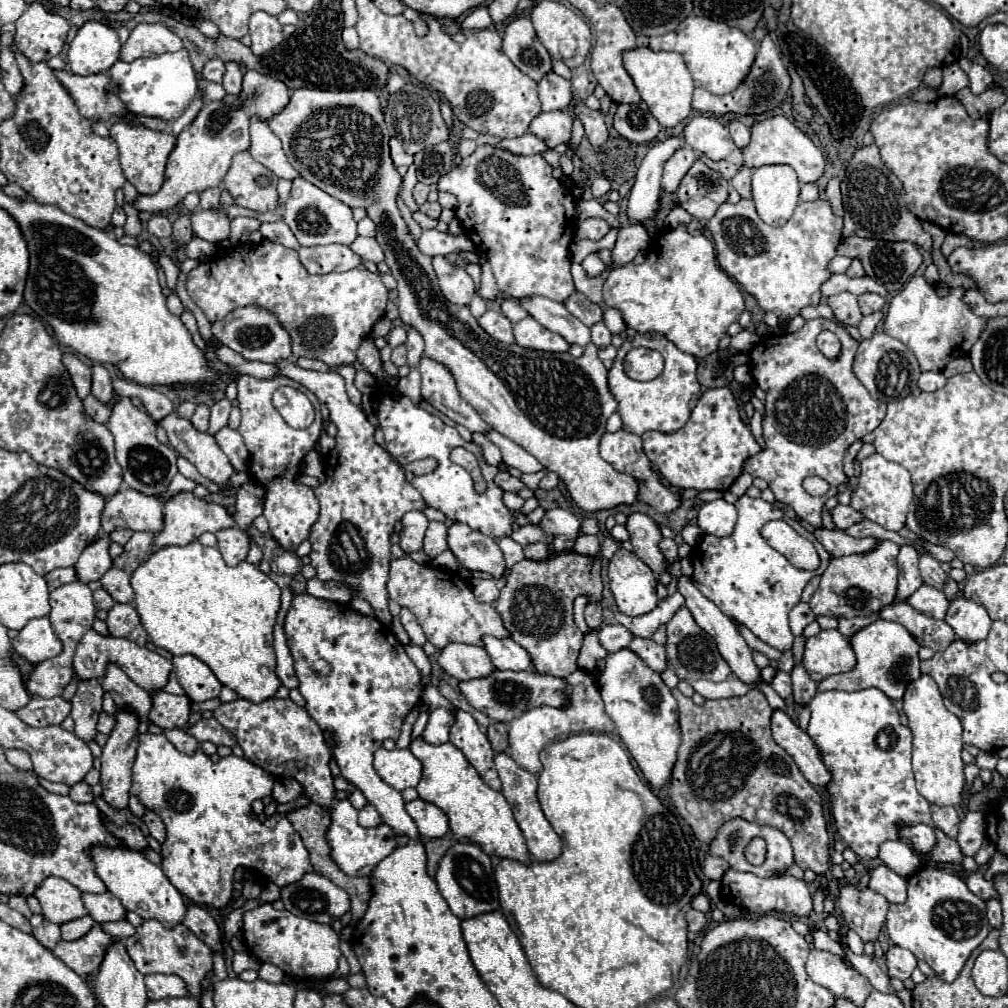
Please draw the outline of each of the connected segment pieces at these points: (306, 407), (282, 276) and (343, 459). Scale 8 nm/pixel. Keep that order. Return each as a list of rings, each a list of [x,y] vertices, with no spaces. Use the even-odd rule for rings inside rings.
[[[279,388],[273,394],[273,406],[291,428],[307,428],[313,422],[313,406],[307,396],[295,388]]]
[[[263,240],[259,246],[239,246],[219,252],[213,260],[199,264],[187,276],[191,300],[205,312],[209,322],[225,318],[237,306],[263,306],[271,310],[291,334],[293,354],[317,358],[329,368],[353,364],[355,352],[373,324],[385,314],[389,290],[369,270],[331,272],[311,276],[299,262],[297,252],[277,242]]]
[[[291,360],[275,362],[281,376],[287,376],[307,390],[311,390],[319,402],[327,404],[329,418],[337,426],[335,448],[323,458],[325,482],[313,488],[321,504],[317,522],[311,526],[311,566],[317,570],[319,580],[347,582],[357,588],[357,596],[365,598],[377,618],[391,624],[391,614],[387,610],[387,574],[391,560],[389,536],[393,526],[409,510],[425,510],[423,496],[405,480],[405,468],[391,462],[389,454],[375,444],[373,424],[367,420],[363,410],[345,394],[345,382],[333,370],[313,372],[303,370]]]

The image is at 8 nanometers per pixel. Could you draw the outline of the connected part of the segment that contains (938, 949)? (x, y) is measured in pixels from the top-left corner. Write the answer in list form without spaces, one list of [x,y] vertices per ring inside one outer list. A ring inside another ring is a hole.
[[[923,866],[909,878],[909,898],[903,904],[889,906],[885,930],[893,944],[911,950],[917,960],[927,962],[943,982],[951,984],[971,952],[987,938],[991,926],[987,922],[985,902],[959,876],[951,870]]]

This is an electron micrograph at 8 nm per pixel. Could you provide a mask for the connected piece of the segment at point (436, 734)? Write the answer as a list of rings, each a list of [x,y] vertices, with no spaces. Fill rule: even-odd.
[[[435,708],[429,716],[427,728],[421,734],[429,744],[445,744],[449,742],[449,730],[455,724],[455,712],[449,708]]]

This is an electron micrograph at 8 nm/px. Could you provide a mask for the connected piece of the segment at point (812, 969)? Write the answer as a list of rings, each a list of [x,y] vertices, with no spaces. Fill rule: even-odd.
[[[811,950],[807,958],[807,974],[815,984],[825,986],[837,996],[845,996],[853,1000],[857,1006],[865,1002],[865,994],[873,990],[873,986],[855,970],[847,968],[839,956],[823,950]]]

